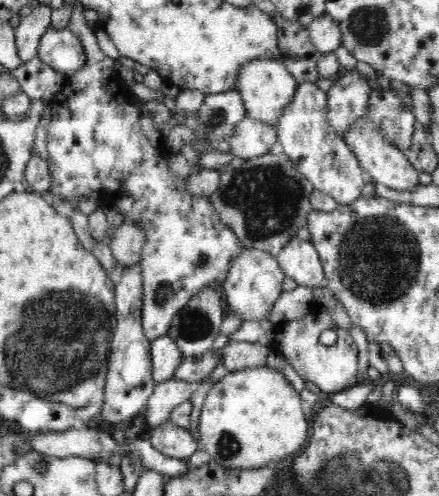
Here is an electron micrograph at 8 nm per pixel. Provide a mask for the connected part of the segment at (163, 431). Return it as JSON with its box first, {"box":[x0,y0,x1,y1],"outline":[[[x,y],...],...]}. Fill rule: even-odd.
{"box":[149,422,200,460],"outline":[[[165,422],[165,424],[157,426],[155,430],[151,429],[149,441],[159,452],[184,460],[187,460],[197,449],[200,449],[200,444],[189,430],[171,422]]]}

